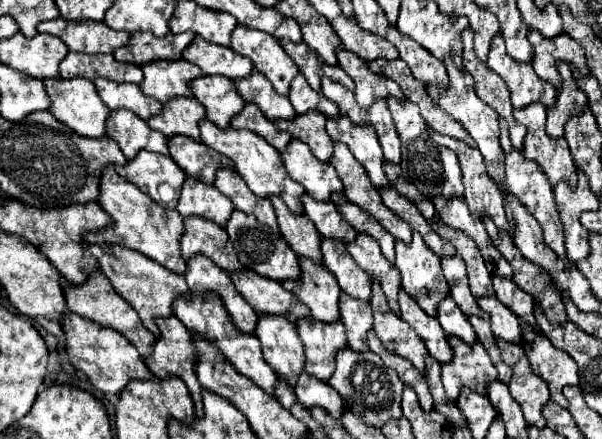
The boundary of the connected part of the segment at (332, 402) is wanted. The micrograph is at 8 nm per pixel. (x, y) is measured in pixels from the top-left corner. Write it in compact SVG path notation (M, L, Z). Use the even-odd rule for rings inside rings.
M302 371L302 375L298 377L294 393L306 409L320 405L334 419L340 419L342 411L346 409L340 395L328 383L318 383L318 379L310 379L310 375L306 375L306 371Z

